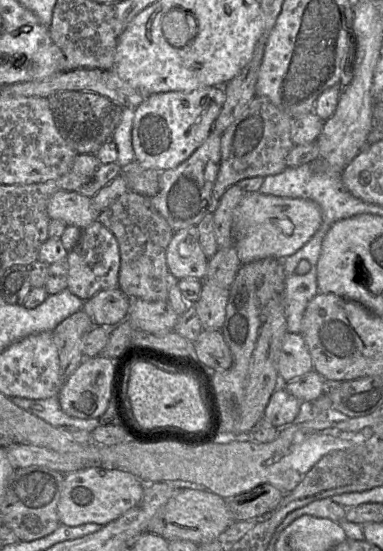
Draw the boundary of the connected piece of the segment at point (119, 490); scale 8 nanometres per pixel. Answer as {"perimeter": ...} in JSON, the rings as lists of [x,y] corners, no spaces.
{"perimeter":[[[100,466],[86,467],[65,474],[63,490],[58,503],[61,524],[76,527],[86,523],[105,526],[135,507],[142,499],[145,483],[133,474]]]}

